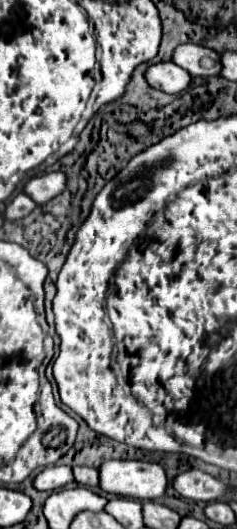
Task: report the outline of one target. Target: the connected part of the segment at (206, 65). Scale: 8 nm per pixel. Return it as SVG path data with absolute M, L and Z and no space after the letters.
M179 45L173 53L173 63L187 69L193 77L219 77L221 57L213 49L201 45Z

